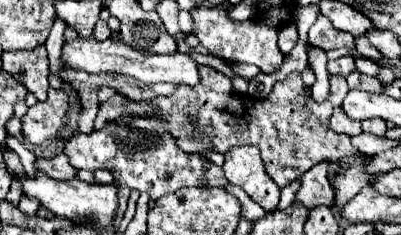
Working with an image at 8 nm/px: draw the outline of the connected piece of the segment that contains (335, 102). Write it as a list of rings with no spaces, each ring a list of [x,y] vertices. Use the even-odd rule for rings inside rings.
[[[199,68],[199,82],[195,86],[177,86],[171,96],[159,96],[151,104],[159,108],[159,112],[143,110],[139,102],[115,94],[107,102],[99,104],[99,112],[94,120],[94,129],[100,130],[107,122],[117,122],[125,116],[155,116],[167,124],[167,132],[179,142],[177,146],[187,154],[205,156],[207,152],[227,154],[233,146],[249,144],[259,148],[267,174],[279,188],[289,186],[299,180],[307,170],[311,170],[319,162],[341,162],[347,156],[367,158],[359,152],[347,134],[337,134],[329,126],[329,118],[335,106],[341,106],[343,98],[349,92],[347,80],[343,76],[329,76],[329,96],[325,102],[315,102],[307,96],[307,84],[301,80],[301,72],[289,74],[285,80],[275,82],[271,92],[257,100],[249,96],[231,96],[231,76],[211,68]],[[215,104],[239,104],[231,110],[215,110]]]

